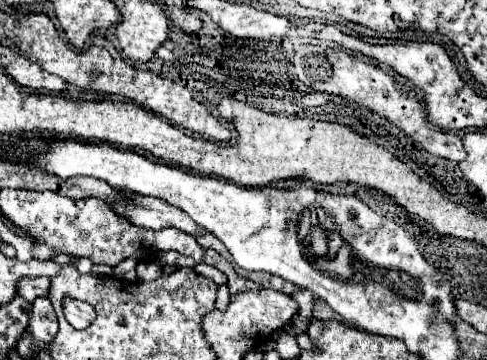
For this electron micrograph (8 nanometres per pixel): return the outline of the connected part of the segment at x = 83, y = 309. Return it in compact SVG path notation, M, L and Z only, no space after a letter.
M72 298L64 300L64 314L66 314L66 320L74 328L86 328L96 318L96 310L90 304L80 302L80 300L72 300Z

